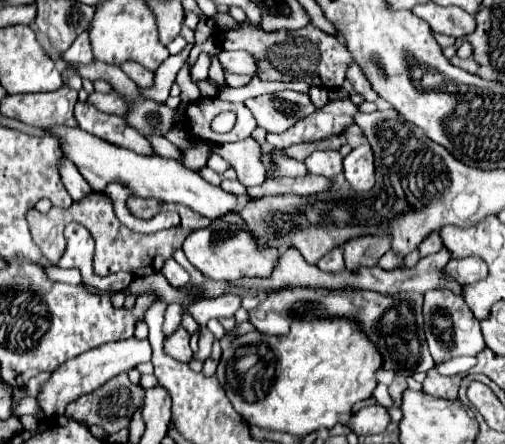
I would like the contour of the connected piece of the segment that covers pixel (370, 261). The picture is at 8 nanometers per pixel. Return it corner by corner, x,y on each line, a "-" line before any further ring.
365,237
351,239
343,245
345,251
345,267
347,271
359,271
361,267
375,267
381,255
391,249
391,241
387,237

